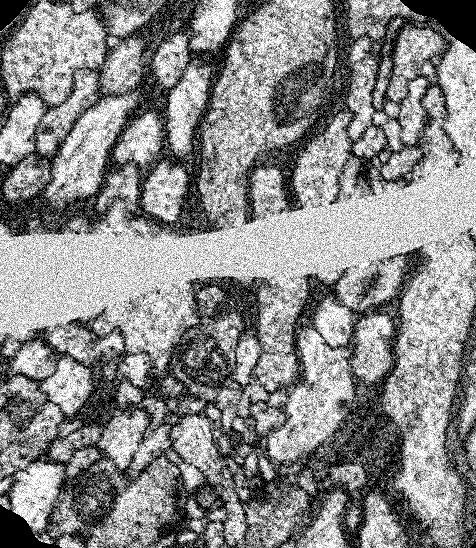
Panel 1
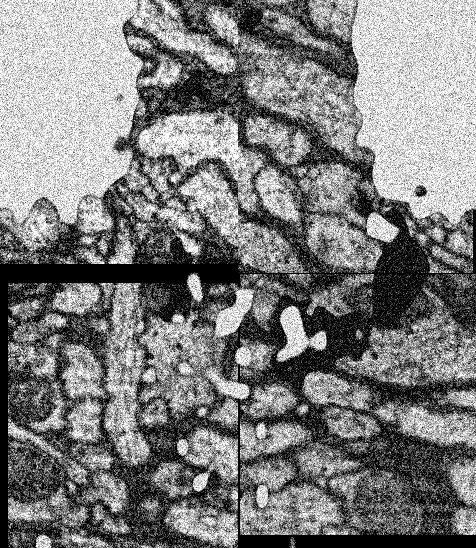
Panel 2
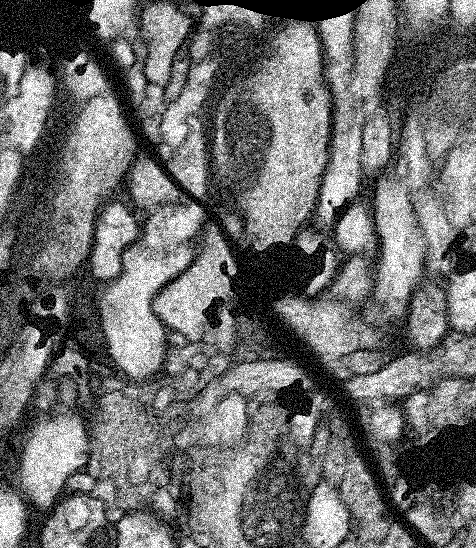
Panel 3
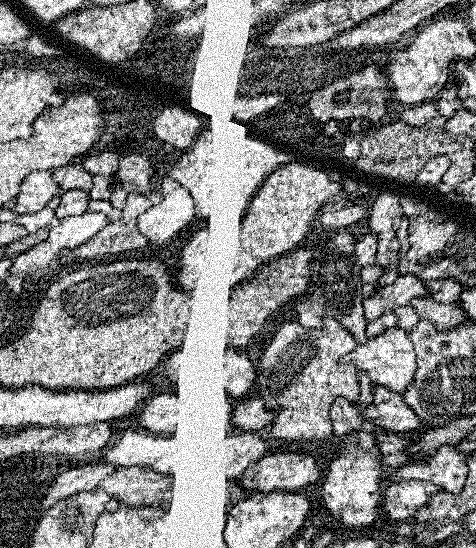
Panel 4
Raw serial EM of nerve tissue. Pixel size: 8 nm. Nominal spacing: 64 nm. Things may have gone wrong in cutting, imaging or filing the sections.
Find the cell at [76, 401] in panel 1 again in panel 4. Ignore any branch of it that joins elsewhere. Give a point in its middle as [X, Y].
[389, 360]

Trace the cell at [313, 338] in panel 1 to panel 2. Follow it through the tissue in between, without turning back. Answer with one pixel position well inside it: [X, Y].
[191, 139]

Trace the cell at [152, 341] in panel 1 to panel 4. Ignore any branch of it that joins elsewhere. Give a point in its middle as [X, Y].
[298, 373]

